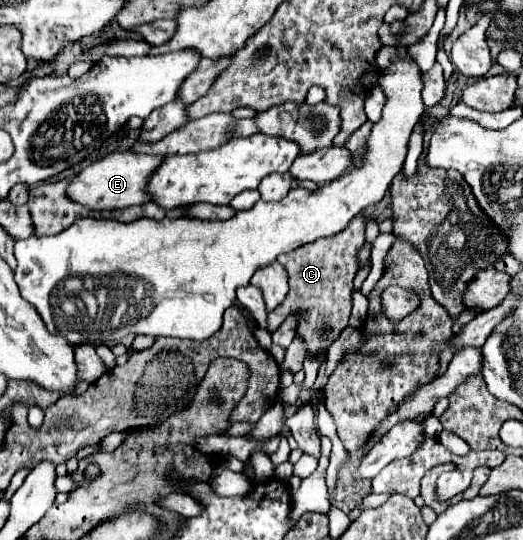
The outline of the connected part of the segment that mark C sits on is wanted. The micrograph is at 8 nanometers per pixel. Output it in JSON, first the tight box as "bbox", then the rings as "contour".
{"bbox":[269,214,365,354],"contour":[[[357,214],[347,224],[347,230],[341,230],[331,238],[319,238],[319,242],[301,246],[291,254],[281,254],[277,260],[289,272],[289,294],[285,302],[269,314],[269,330],[273,332],[275,328],[279,328],[279,324],[285,320],[289,312],[303,310],[305,314],[299,320],[297,332],[307,342],[309,354],[327,352],[349,320],[353,276],[359,268],[359,246],[363,246],[363,242],[365,242],[365,222],[363,214]]]}

